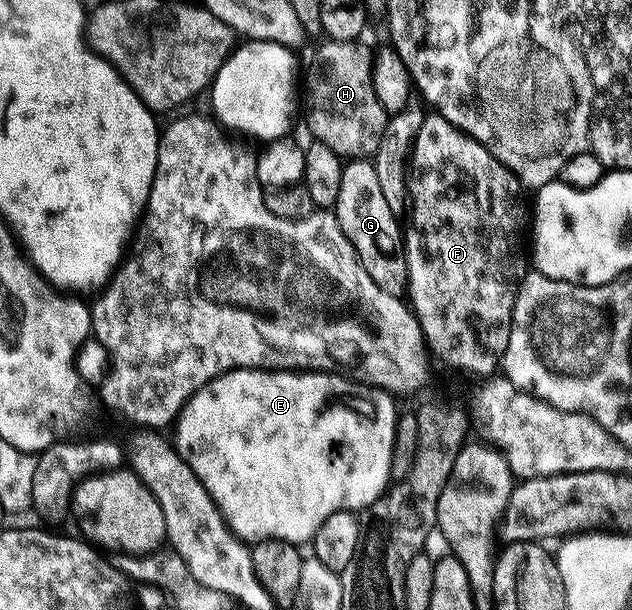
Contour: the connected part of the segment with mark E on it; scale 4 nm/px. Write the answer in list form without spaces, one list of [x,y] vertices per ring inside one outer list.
[[[234,369],[230,373],[223,373],[221,377],[216,377],[208,385],[203,385],[197,393],[191,397],[188,402],[184,404],[183,409],[180,410],[178,418],[178,426],[180,425],[180,433],[184,437],[201,437],[202,440],[208,441],[208,466],[205,467],[204,473],[202,469],[202,480],[206,491],[212,496],[212,502],[220,509],[220,514],[224,517],[224,522],[228,524],[228,528],[245,543],[255,543],[258,541],[265,541],[273,537],[274,539],[282,539],[283,541],[290,541],[293,543],[311,542],[312,538],[316,536],[318,527],[322,527],[322,523],[326,519],[330,519],[330,515],[341,511],[361,511],[367,505],[372,505],[383,498],[390,482],[392,481],[392,448],[396,439],[396,422],[398,420],[398,412],[396,413],[396,405],[392,402],[393,394],[391,392],[382,390],[377,387],[365,385],[355,379],[349,379],[347,376],[341,375],[336,371],[273,371],[271,369]]]

